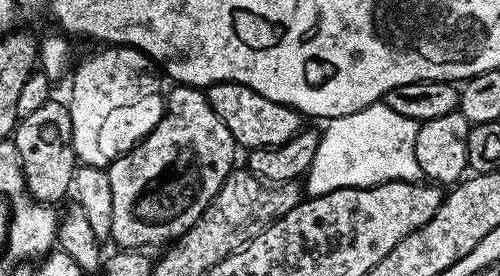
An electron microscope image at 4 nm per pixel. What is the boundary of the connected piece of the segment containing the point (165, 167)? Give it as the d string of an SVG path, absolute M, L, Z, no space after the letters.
M177 84L175 88L172 94L167 94L162 120L131 151L107 166L110 195L114 197L111 240L125 249L153 247L159 241L168 243L187 231L237 164L237 143L226 131L226 123L214 115L207 96L191 85Z

